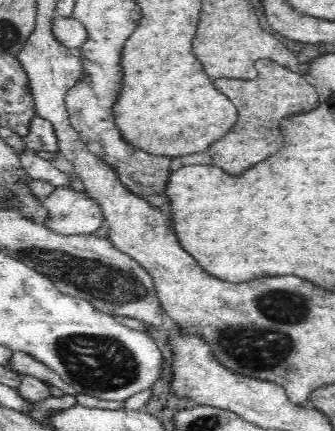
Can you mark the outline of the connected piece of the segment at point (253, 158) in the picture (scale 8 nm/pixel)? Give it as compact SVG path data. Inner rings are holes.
M259 60L257 70L259 78L255 80L229 80L229 78L213 80L215 88L223 92L237 106L239 114L231 132L221 140L217 140L215 144L211 144L209 154L213 156L215 166L237 176L239 172L245 172L247 168L265 160L267 156L273 156L283 146L279 126L285 116L311 112L311 108L317 108L319 104L315 88L307 84L303 76L299 76L301 72L285 68L273 60Z

